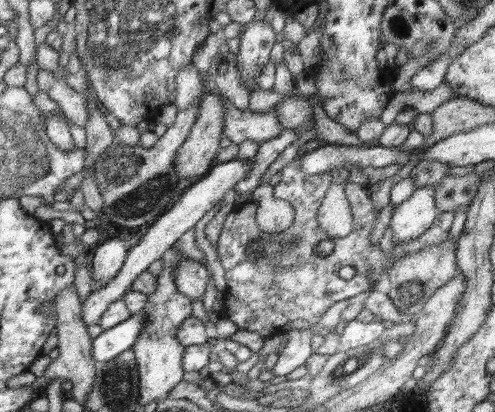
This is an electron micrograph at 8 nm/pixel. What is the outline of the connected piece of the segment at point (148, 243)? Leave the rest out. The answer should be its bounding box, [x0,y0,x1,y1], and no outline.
[81,159,253,327]

